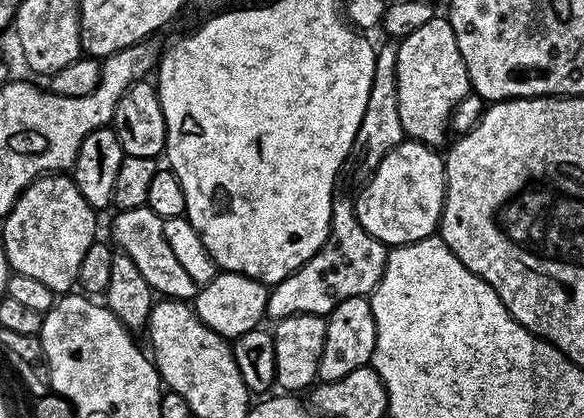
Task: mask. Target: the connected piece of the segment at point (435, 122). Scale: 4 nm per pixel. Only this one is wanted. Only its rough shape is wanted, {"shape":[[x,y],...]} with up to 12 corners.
{"shape":[[451,20],[398,44],[404,136],[448,142],[455,103],[472,94]]}

